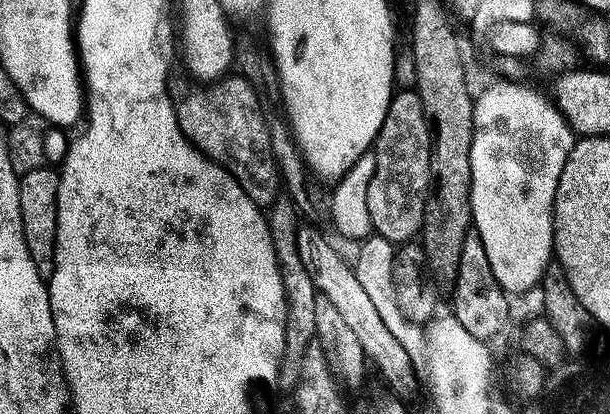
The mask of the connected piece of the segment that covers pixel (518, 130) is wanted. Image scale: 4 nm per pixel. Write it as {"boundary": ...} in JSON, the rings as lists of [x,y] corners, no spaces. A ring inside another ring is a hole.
{"boundary":[[[493,80],[493,83],[480,95],[476,95],[473,112],[473,139],[471,140],[471,188],[469,189],[469,213],[471,215],[472,229],[479,236],[483,248],[487,252],[487,264],[491,268],[493,278],[497,285],[510,296],[521,294],[538,285],[545,269],[551,265],[554,257],[553,249],[553,201],[555,200],[555,188],[559,184],[559,176],[563,172],[563,164],[567,164],[567,156],[571,152],[575,141],[575,133],[569,122],[561,114],[560,110],[548,97],[546,99],[533,86],[524,86],[524,81]]]}

